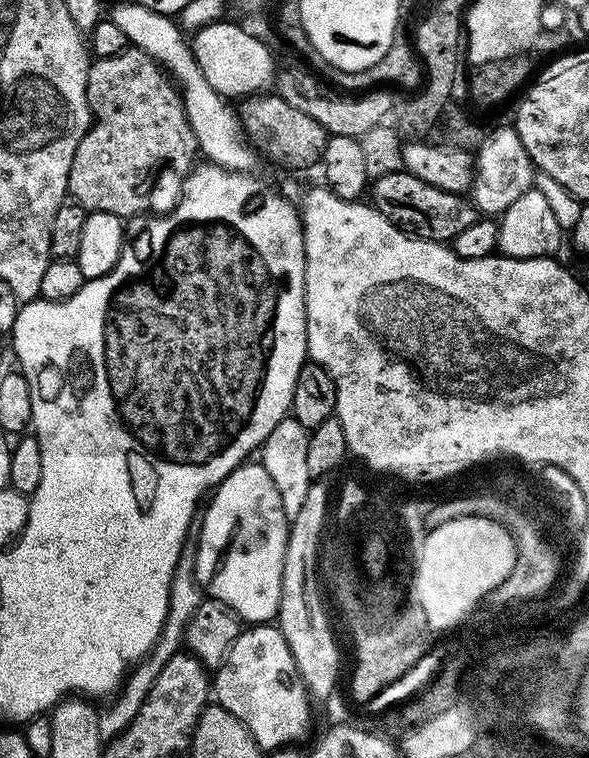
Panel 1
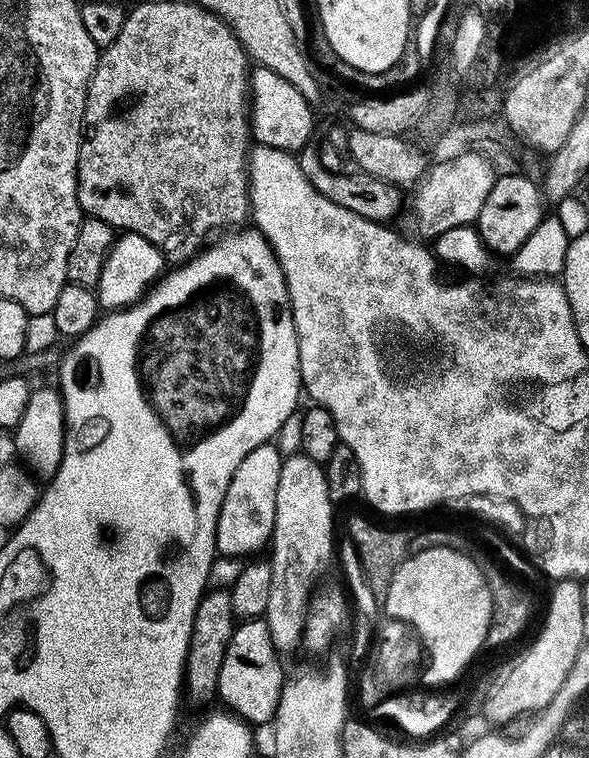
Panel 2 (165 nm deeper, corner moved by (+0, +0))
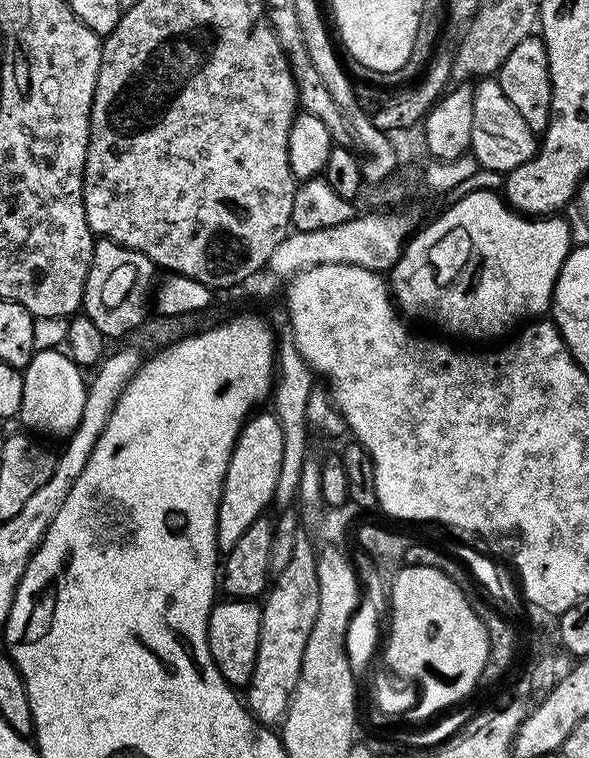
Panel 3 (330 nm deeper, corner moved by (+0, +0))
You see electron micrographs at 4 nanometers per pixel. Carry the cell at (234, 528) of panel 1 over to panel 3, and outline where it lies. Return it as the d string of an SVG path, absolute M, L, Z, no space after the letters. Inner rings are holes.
M271 411L253 415L240 432L230 458L230 466L224 479L224 497L220 500L216 539L221 549L227 550L246 534L250 522L265 515L272 503L279 470L282 467L283 436L282 427Z

